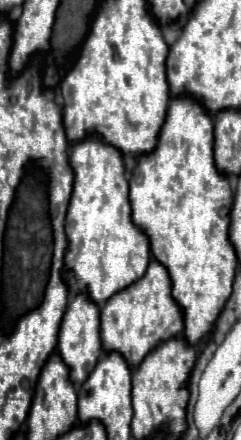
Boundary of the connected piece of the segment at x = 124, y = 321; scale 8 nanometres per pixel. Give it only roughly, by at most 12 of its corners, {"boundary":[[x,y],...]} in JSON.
{"boundary":[[166,268],[100,308],[104,350],[136,368],[156,340],[184,330]]}

